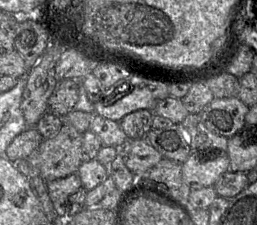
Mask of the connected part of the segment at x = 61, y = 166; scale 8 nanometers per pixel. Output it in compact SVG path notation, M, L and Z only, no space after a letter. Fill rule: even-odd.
M63 124L52 138L43 139L26 158L47 182L77 173L82 160L83 133Z

